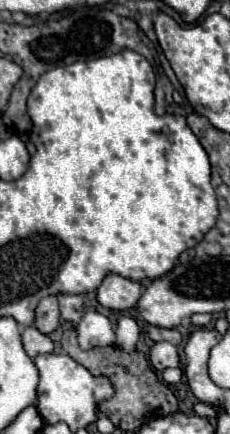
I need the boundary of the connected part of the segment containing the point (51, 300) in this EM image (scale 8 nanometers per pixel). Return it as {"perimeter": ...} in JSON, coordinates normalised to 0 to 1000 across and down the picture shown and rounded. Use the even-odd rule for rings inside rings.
{"perimeter":[[[200,682],[174,691],[165,710],[157,710],[157,742],[148,751],[191,765],[217,770],[252,756],[261,742],[261,714],[252,714],[252,687],[243,682]]]}

